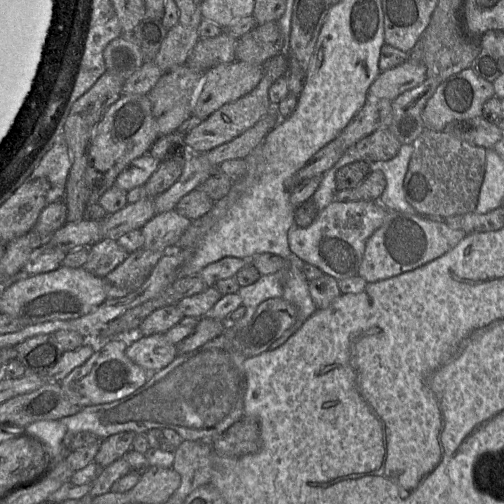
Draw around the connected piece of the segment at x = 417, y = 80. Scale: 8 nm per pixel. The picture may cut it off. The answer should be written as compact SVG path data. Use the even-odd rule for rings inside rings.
M407 61L399 66L381 72L368 90L368 99L395 100L427 79L427 69L422 61Z

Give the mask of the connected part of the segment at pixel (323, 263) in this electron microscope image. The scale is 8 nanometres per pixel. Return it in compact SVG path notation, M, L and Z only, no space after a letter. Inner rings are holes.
M333 201L306 228L294 226L288 233L290 250L299 262L319 268L336 280L358 275L367 240L382 225L386 209L379 202Z

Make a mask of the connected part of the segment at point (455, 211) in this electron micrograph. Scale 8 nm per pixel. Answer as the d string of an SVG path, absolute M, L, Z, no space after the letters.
M424 130L413 142L413 153L404 178L407 202L419 215L455 216L474 212L485 175L486 149L445 132Z

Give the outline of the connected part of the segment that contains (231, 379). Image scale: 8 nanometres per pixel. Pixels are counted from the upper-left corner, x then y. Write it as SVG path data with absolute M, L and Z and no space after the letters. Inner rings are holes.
M279 272L261 275L255 283L240 287L237 293L246 313L241 319L227 323L221 335L189 353L178 354L163 369L150 372L151 377L146 383L129 396L105 404L82 407L78 413L60 421L73 434L90 432L100 440L121 432L145 434L151 429L169 428L176 431L182 440L211 442L244 415L246 358L234 349L235 334L248 325L262 302L282 298L283 292Z

